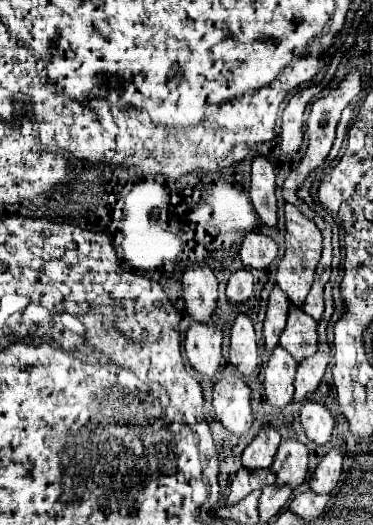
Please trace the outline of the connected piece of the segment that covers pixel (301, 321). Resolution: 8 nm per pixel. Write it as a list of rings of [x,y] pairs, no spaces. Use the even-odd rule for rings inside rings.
[[[290,303],[288,313],[288,325],[280,335],[280,345],[290,351],[290,355],[300,363],[302,359],[310,357],[318,349],[318,333],[316,333],[316,321],[310,319],[302,311],[302,307],[294,307]]]

